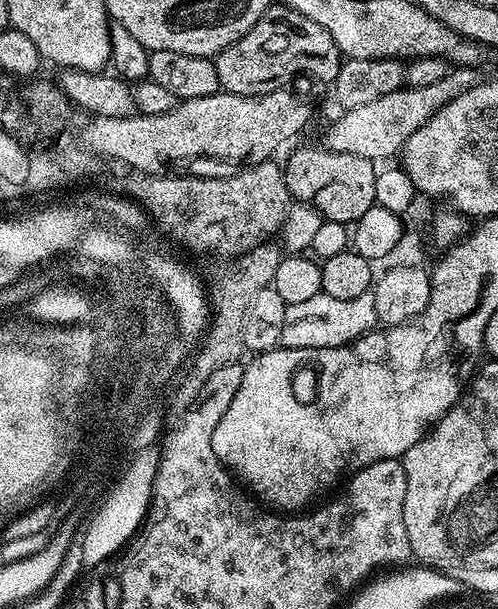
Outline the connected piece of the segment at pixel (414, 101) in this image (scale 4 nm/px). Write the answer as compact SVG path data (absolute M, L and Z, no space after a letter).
M459 66L431 86L410 88L402 86L361 106L346 109L327 130L324 143L337 153L357 154L381 162L393 154L398 155L403 144L414 134L441 106L447 104L457 94L480 83L479 70L473 66Z

